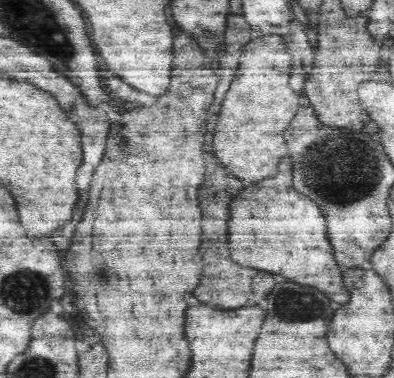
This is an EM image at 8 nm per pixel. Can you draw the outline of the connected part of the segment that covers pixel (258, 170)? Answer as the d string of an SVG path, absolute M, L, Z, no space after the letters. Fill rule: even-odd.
M263 33L243 45L241 53L216 123L214 145L217 158L235 177L253 183L276 173L278 159L286 151L286 143L278 135L288 129L298 109L298 93L288 83L292 72L291 52L280 34Z

